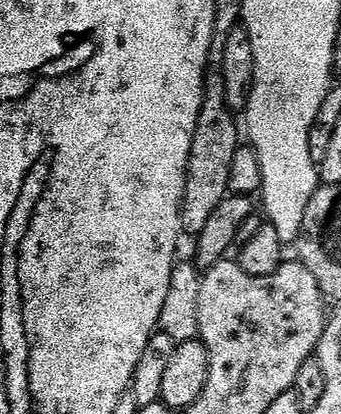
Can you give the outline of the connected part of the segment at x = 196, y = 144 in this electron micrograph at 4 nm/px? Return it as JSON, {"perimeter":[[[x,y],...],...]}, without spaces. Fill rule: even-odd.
{"perimeter":[[[213,70],[205,78],[205,97],[199,110],[195,134],[191,142],[191,154],[185,171],[185,193],[181,203],[181,231],[196,234],[207,226],[207,218],[230,195],[229,175],[231,158],[235,158],[239,147],[237,141],[237,124],[233,121],[234,113],[225,100],[225,83],[220,71]]]}

